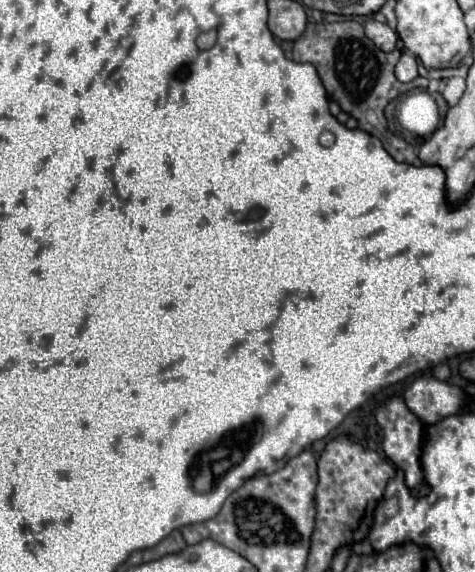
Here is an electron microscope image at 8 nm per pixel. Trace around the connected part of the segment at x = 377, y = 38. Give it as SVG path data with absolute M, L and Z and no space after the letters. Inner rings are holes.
M375 20L367 22L365 24L365 36L383 52L391 52L397 46L397 32L383 22L375 22Z

